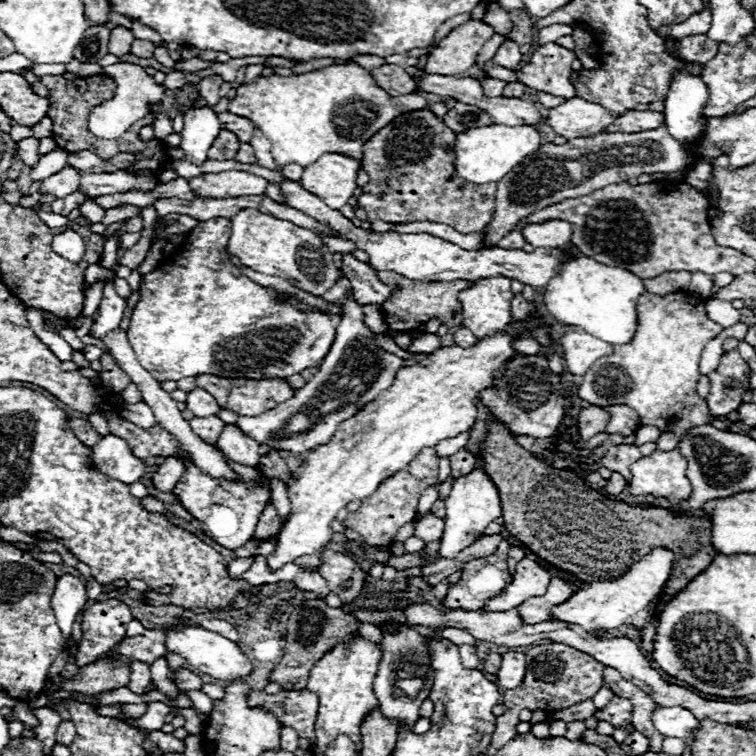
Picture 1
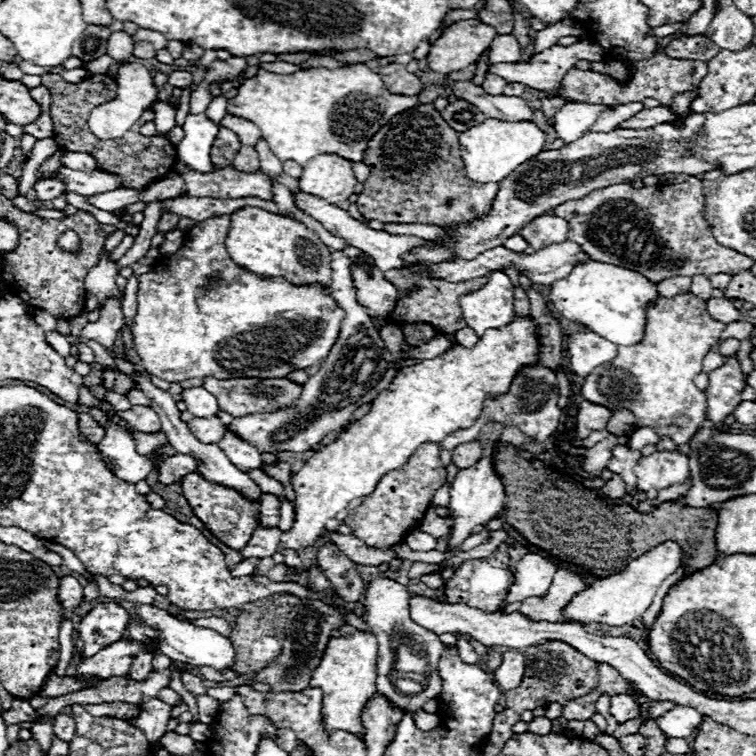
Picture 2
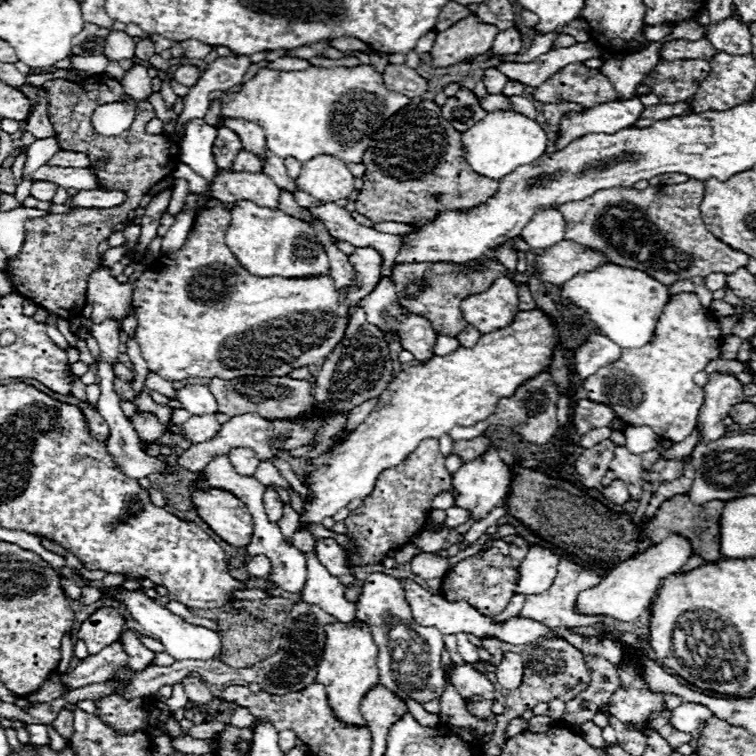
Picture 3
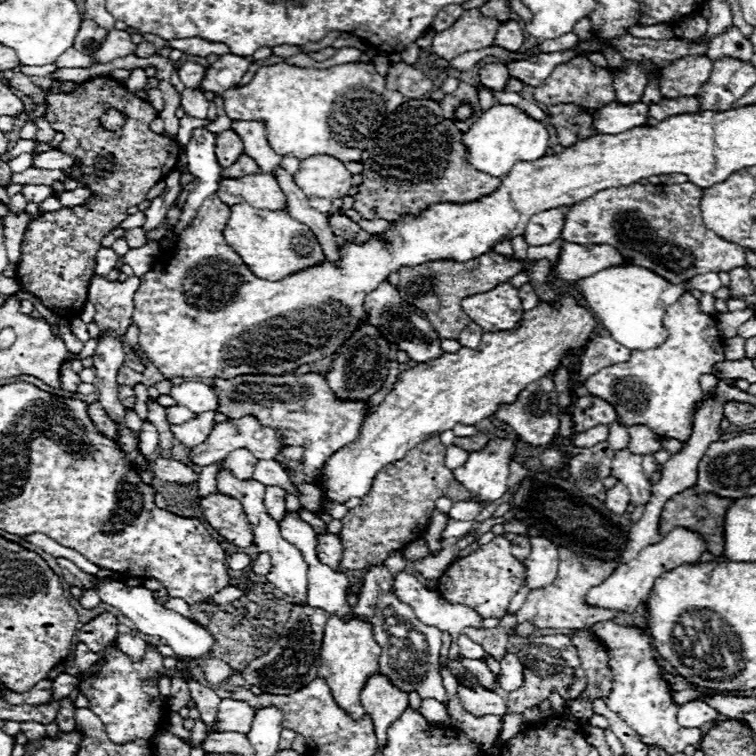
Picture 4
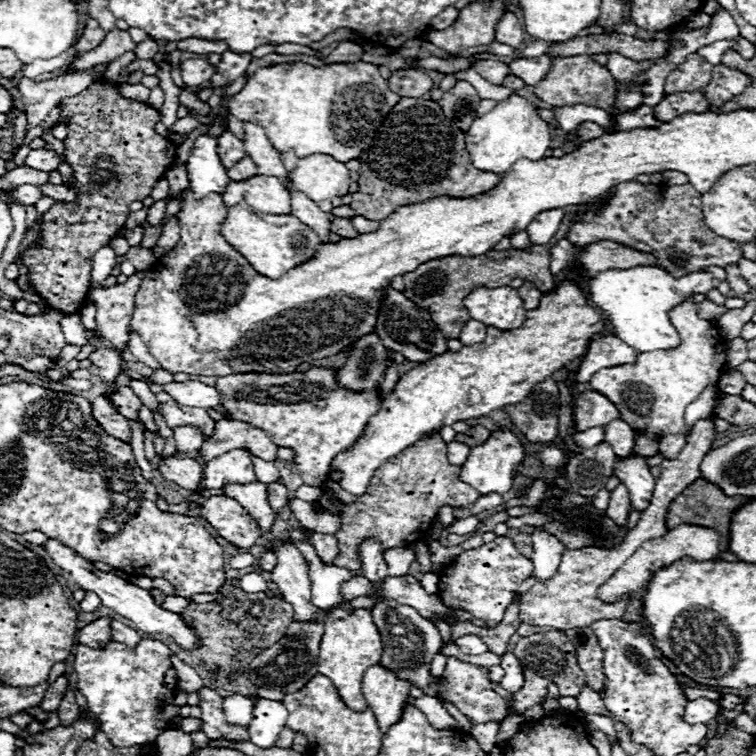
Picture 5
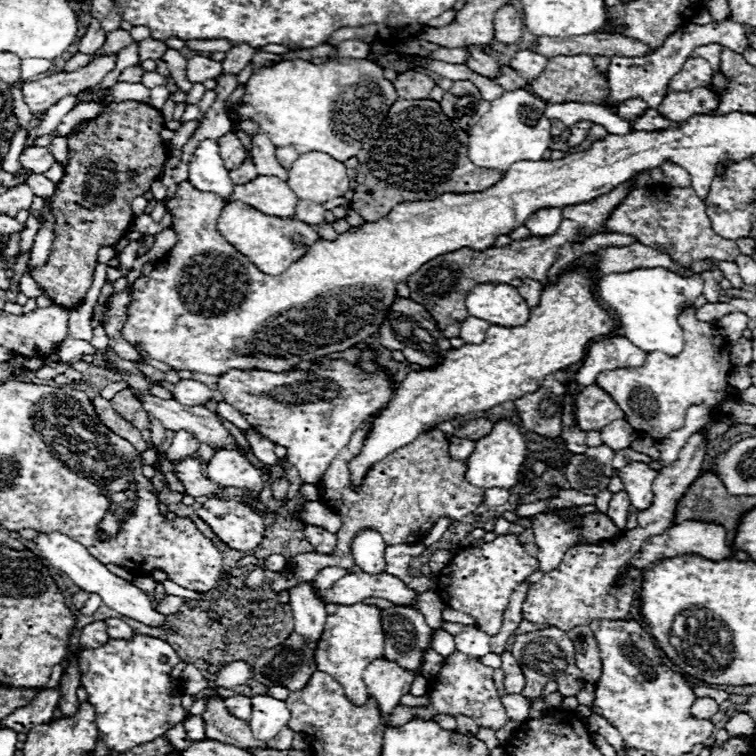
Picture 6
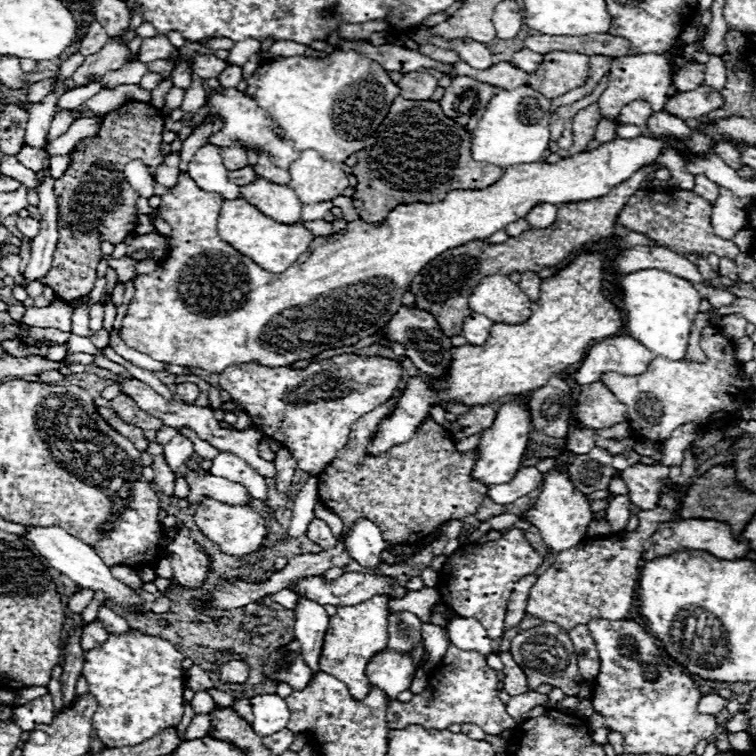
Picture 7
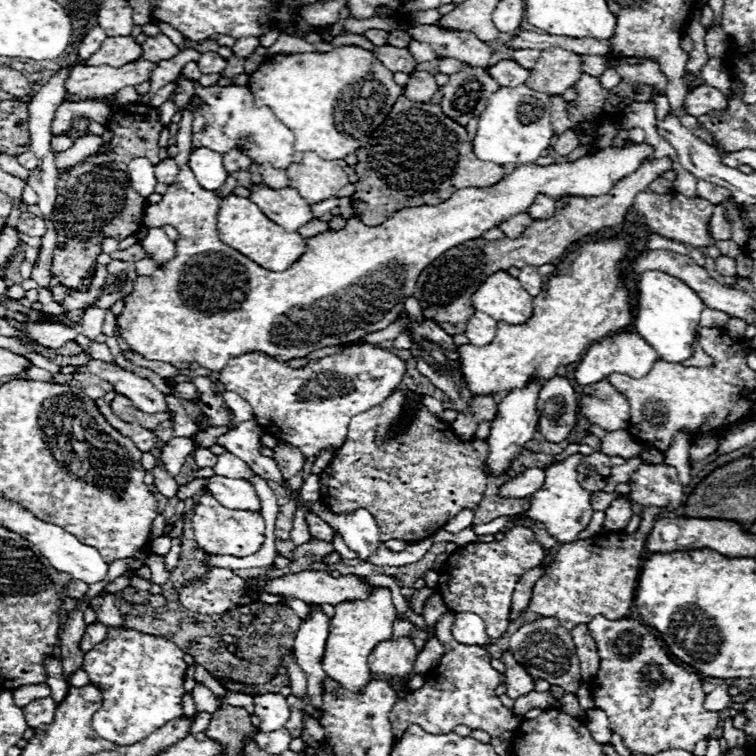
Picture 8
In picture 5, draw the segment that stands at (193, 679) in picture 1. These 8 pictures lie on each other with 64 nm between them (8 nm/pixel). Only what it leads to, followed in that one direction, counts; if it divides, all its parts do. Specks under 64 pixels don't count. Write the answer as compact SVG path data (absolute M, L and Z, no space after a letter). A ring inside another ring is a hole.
M200 688L196 692L200 694L198 706L202 708L202 716L200 716L200 720L204 722L202 728L204 728L204 732L210 740L220 738L220 736L234 738L234 740L248 740L248 728L224 724L226 718L224 718L224 712L222 712L222 700L224 700L222 696L218 696L210 688Z

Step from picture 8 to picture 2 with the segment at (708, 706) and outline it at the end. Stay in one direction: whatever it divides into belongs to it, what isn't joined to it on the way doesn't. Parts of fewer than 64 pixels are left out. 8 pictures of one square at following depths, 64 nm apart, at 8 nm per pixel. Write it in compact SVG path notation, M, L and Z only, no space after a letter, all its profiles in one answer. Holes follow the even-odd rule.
M674 706L670 712L656 718L658 728L672 738L688 738L696 732L696 728L702 724L704 716L700 716L690 706Z

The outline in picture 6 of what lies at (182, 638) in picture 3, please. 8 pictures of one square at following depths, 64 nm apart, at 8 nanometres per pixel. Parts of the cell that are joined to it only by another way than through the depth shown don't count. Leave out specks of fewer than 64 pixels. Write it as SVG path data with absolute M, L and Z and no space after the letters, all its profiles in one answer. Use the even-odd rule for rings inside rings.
M60 532L40 534L34 542L36 542L38 550L42 552L42 556L50 562L52 568L56 568L56 570L68 574L68 576L72 578L72 582L74 582L76 586L80 586L82 590L86 590L86 592L90 592L90 594L92 594L92 592L98 594L98 596L102 598L102 602L104 602L108 608L112 608L112 610L116 610L118 614L128 616L128 618L132 618L132 620L144 624L144 626L150 626L150 628L162 628L162 626L168 624L168 618L166 618L164 614L160 614L160 612L152 606L152 602L150 602L150 598L148 598L146 592L142 592L142 590L136 588L134 584L130 584L130 582L126 582L126 580L114 576L112 572L108 572L102 562L98 562L98 560L94 560L90 554L86 554L86 548L82 548L82 544L70 540L68 536L62 536Z

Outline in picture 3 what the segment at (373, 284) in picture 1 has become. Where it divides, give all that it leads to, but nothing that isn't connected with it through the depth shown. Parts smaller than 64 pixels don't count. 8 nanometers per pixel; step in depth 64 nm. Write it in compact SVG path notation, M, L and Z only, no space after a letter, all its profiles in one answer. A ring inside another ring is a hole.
M382 276L382 278L378 280L378 284L374 286L374 290L360 300L360 306L364 308L366 318L368 318L372 324L376 324L376 326L382 328L382 330L392 330L392 332L396 332L396 334L400 336L400 340L402 340L402 348L408 350L408 352L412 352L416 360L426 362L426 360L432 358L430 348L432 348L432 344L434 344L434 340L436 340L438 334L434 332L434 328L432 328L432 324L430 324L428 320L422 320L420 316L410 316L410 312L406 312L406 310L398 304L398 296L396 296L396 290L394 290L394 282L392 282L390 278Z

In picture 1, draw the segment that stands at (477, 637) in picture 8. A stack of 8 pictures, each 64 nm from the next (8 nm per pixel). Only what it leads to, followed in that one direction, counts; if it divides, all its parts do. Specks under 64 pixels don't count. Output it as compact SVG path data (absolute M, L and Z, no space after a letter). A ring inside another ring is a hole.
M462 644L460 646L460 662L464 668L480 668L480 658L476 656L476 648L470 646L470 644Z

